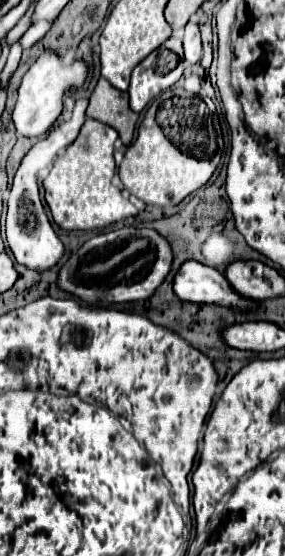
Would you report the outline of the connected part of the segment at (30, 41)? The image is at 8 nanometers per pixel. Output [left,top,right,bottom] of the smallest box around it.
[19,21,51,50]

